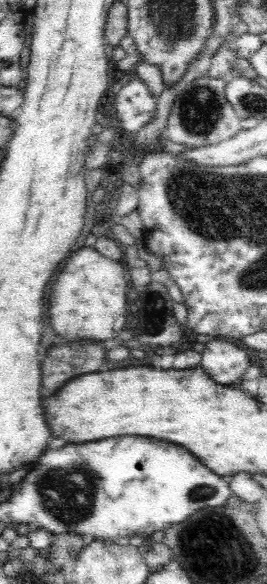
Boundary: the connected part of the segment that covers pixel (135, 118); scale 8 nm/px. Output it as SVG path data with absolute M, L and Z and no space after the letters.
M139 78L127 82L114 95L113 109L123 131L141 129L158 111L154 95Z

